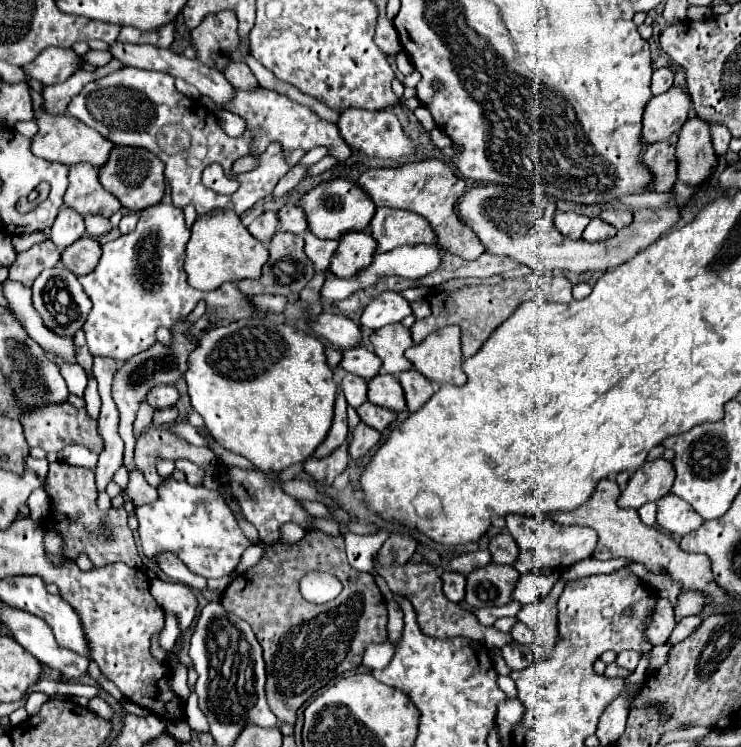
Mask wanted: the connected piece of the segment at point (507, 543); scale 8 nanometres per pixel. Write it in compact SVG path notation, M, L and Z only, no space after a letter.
M506 532L494 536L488 544L488 550L492 554L494 564L514 564L514 560L518 558L518 546L514 538Z

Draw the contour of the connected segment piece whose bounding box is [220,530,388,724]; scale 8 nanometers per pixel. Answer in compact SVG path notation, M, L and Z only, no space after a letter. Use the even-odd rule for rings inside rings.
M314 530L296 544L286 544L286 542L272 544L264 550L260 562L242 574L242 580L244 580L242 588L240 588L240 576L232 580L232 584L224 590L220 604L230 614L236 614L238 618L246 620L252 626L260 646L264 648L264 660L266 660L266 672L268 672L266 696L268 696L270 710L276 714L276 718L280 722L294 724L296 710L312 694L316 694L320 688L324 688L328 682L342 676L344 672L358 668L362 664L362 654L368 648L368 644L382 644L388 638L388 634L386 634L386 600L384 600L382 592L378 590L372 574L358 572L348 564L342 536L334 538L320 530ZM312 570L322 570L322 572L330 572L330 574L338 576L340 582L344 584L342 594L326 604L306 602L300 596L298 582L306 572L312 572Z

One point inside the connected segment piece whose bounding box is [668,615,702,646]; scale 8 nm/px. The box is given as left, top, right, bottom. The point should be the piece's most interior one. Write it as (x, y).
(687, 625)

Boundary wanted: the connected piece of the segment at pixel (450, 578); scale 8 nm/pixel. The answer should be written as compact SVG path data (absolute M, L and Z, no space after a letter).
M446 570L442 574L442 582L444 582L444 594L448 600L452 602L462 602L464 600L464 586L466 586L466 578L458 572L450 572Z

